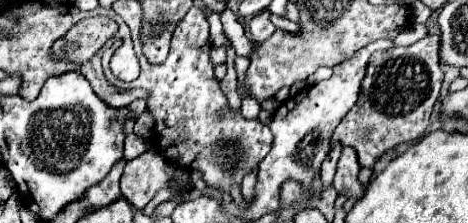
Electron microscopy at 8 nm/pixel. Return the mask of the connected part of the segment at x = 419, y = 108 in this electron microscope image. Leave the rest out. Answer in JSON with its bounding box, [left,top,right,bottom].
[331,34,443,166]

